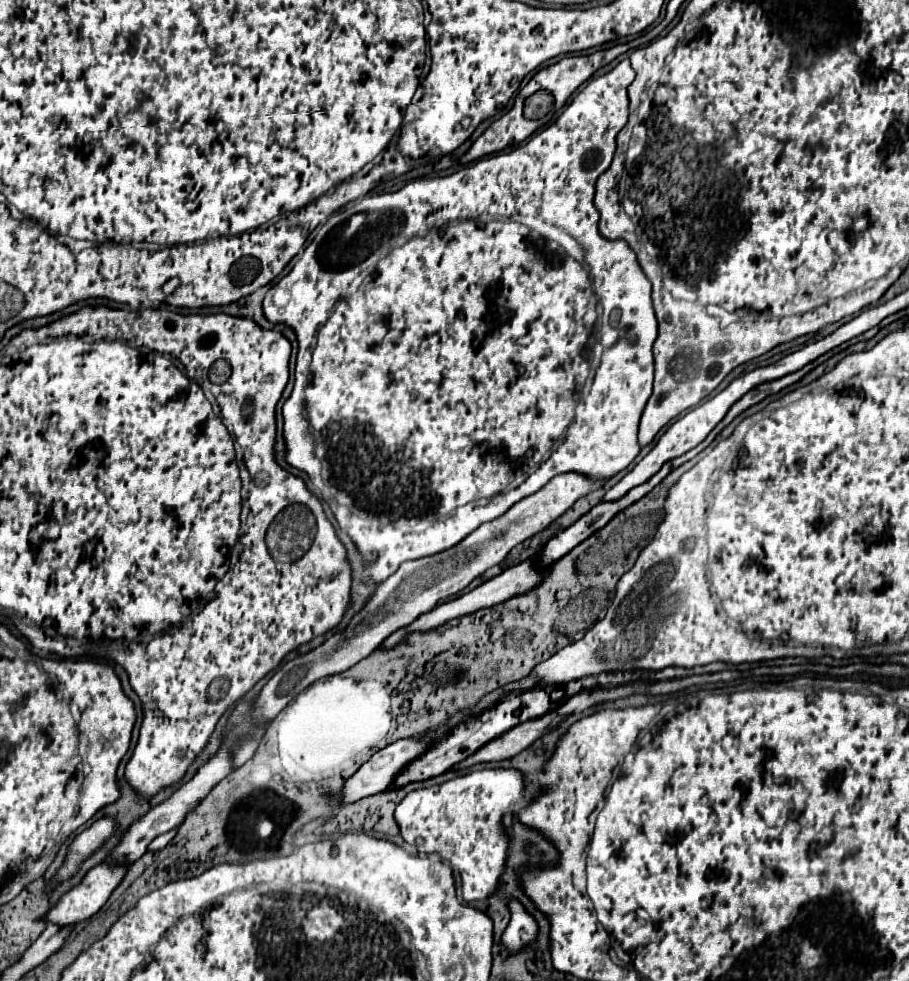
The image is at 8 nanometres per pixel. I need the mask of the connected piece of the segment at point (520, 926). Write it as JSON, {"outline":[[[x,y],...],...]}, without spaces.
{"outline":[[[510,901],[510,911],[512,911],[512,919],[502,935],[502,945],[514,953],[536,939],[538,927],[534,917],[528,915],[518,901]]]}

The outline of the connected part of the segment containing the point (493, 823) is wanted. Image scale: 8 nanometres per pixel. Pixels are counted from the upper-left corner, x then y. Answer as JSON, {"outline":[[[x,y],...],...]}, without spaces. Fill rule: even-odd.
{"outline":[[[516,769],[470,771],[442,785],[408,793],[396,807],[396,821],[406,843],[420,853],[438,853],[458,867],[466,903],[486,899],[498,885],[508,851],[508,835],[500,825],[502,811],[522,797],[522,789],[522,773]]]}

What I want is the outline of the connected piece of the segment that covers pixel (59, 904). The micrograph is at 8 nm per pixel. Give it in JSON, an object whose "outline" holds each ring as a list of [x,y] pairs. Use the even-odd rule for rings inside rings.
{"outline":[[[118,865],[92,867],[80,885],[64,893],[44,913],[44,921],[54,923],[58,927],[68,927],[92,917],[94,913],[100,911],[100,907],[114,891],[114,887],[122,881],[126,869],[128,867],[118,867]]]}

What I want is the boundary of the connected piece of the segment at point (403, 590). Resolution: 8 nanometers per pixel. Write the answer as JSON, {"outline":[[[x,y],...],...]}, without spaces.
{"outline":[[[562,473],[554,477],[544,489],[530,495],[528,499],[522,499],[512,509],[508,509],[502,517],[484,523],[474,533],[470,533],[464,541],[460,541],[456,547],[442,551],[432,557],[406,561],[398,567],[396,573],[392,573],[384,583],[376,587],[376,591],[370,595],[368,603],[352,617],[346,629],[330,635],[322,645],[316,649],[294,657],[292,661],[280,665],[276,673],[270,677],[270,681],[264,685],[262,693],[256,699],[254,717],[258,721],[274,719],[300,691],[304,691],[308,685],[312,685],[318,679],[324,679],[328,675],[342,673],[368,657],[380,643],[392,635],[394,631],[406,627],[408,623],[414,623],[420,613],[432,611],[432,607],[458,591],[462,591],[472,579],[482,575],[486,569],[498,565],[512,547],[526,541],[528,537],[540,533],[546,529],[556,517],[560,517],[568,507],[574,505],[574,501],[596,487],[602,487],[602,481],[588,481],[580,473]]]}

